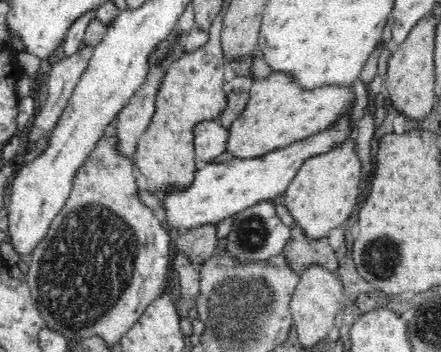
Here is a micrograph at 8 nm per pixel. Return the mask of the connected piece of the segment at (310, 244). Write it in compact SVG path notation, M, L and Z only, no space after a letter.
M293 226L290 237L283 250L288 265L295 274L301 274L309 265L321 264L327 270L335 271L339 259L327 237L307 238L300 226Z

